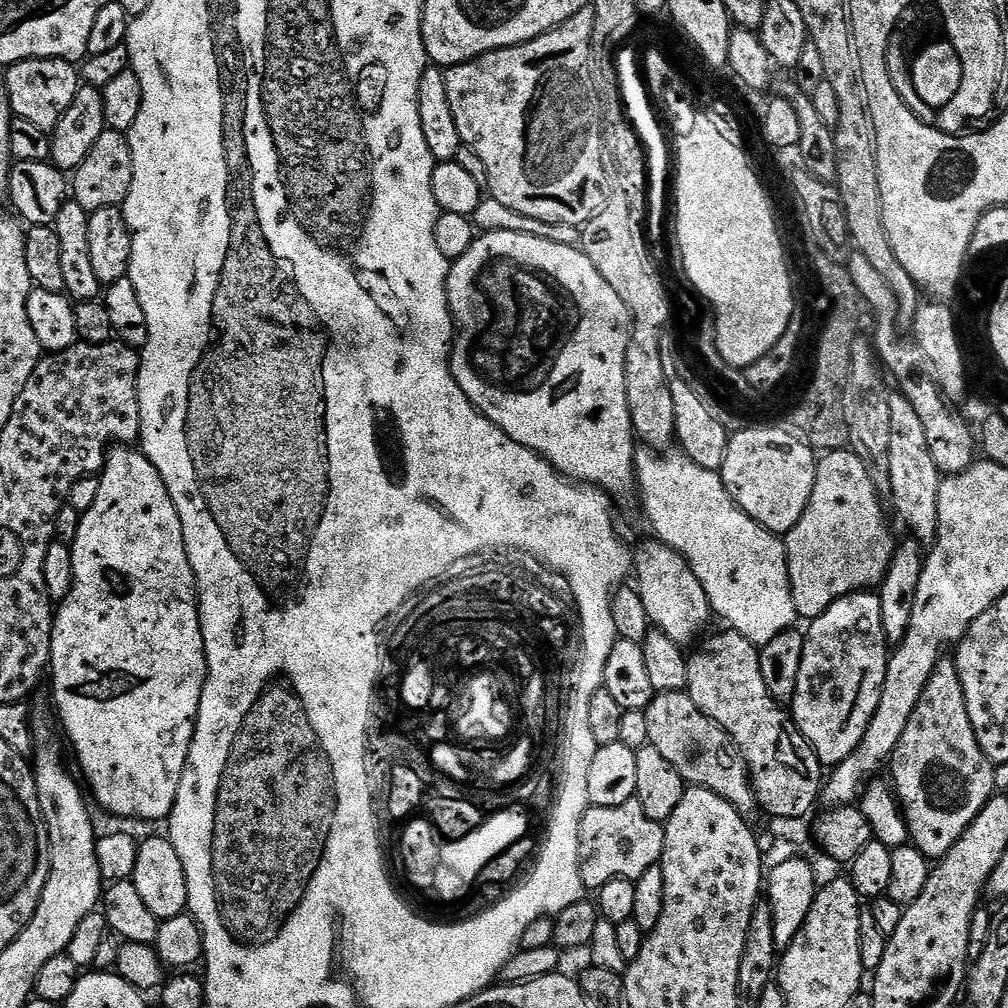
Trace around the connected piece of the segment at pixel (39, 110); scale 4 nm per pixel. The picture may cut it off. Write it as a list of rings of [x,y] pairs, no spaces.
[[[20,60],[5,72],[2,87],[8,91],[13,117],[34,122],[38,130],[49,134],[58,126],[58,118],[70,110],[82,83],[77,65],[70,60]]]

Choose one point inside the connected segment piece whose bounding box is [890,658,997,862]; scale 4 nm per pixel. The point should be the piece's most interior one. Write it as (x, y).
(941, 778)

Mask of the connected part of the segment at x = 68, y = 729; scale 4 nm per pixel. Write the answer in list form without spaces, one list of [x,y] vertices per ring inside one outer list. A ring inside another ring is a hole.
[[[116,446],[116,447],[113,447],[113,448],[112,448],[112,449],[111,449],[111,451],[109,451],[109,452],[108,452],[108,453],[107,453],[107,456],[106,456],[106,459],[105,459],[105,461],[104,461],[104,467],[103,467],[103,469],[102,469],[102,471],[101,471],[101,472],[100,472],[100,473],[99,473],[99,476],[98,476],[98,479],[99,479],[99,482],[100,482],[100,485],[99,485],[99,486],[98,486],[98,498],[94,498],[94,506],[90,506],[90,510],[86,510],[86,511],[85,511],[85,512],[84,512],[84,513],[82,513],[82,515],[81,515],[81,517],[80,517],[80,525],[79,525],[79,526],[78,526],[78,534],[77,534],[77,535],[76,535],[76,537],[75,537],[75,538],[74,538],[74,542],[73,542],[73,543],[72,543],[72,544],[71,544],[71,546],[70,546],[70,547],[71,547],[71,549],[72,549],[72,589],[71,589],[71,590],[70,590],[70,591],[69,591],[69,592],[68,592],[68,596],[67,596],[67,597],[66,597],[66,598],[65,598],[65,600],[61,600],[61,601],[59,601],[59,604],[58,604],[58,607],[57,607],[57,608],[56,608],[56,609],[55,609],[55,612],[54,612],[54,619],[53,619],[53,622],[52,622],[52,659],[51,659],[51,661],[50,661],[50,676],[51,676],[51,672],[52,672],[52,696],[53,696],[53,698],[54,698],[54,699],[56,699],[56,712],[57,712],[57,714],[58,714],[58,715],[60,715],[60,720],[61,720],[61,722],[62,722],[62,723],[64,723],[64,732],[65,732],[65,734],[66,734],[66,735],[68,735],[68,740],[69,740],[69,742],[70,742],[70,743],[72,743],[72,748],[73,748],[73,750],[74,750],[74,751],[76,751],[76,760],[77,760],[77,762],[78,762],[78,763],[80,763],[80,772],[81,772],[81,773],[80,773],[80,772],[79,772],[79,775],[80,775],[80,776],[81,776],[81,777],[83,777],[83,776],[82,776],[82,775],[84,775],[84,776],[85,776],[85,778],[86,778],[86,779],[88,779],[88,786],[87,786],[87,782],[86,782],[86,788],[87,788],[87,791],[88,791],[88,792],[89,792],[89,793],[90,793],[90,796],[91,796],[91,792],[90,792],[90,791],[92,791],[92,796],[93,796],[93,798],[94,798],[94,799],[96,799],[96,800],[97,800],[97,802],[98,802],[98,803],[100,803],[100,804],[101,804],[101,806],[102,806],[102,807],[104,807],[104,808],[105,808],[105,810],[106,810],[106,811],[108,811],[108,812],[109,812],[109,814],[110,814],[110,815],[112,815],[112,816],[125,816],[125,818],[126,818],[126,819],[128,819],[128,820],[132,820],[132,819],[134,819],[134,818],[135,818],[135,816],[137,816],[137,818],[138,818],[138,819],[140,819],[140,820],[160,820],[160,822],[164,822],[164,821],[167,821],[167,818],[168,818],[168,816],[169,816],[169,814],[170,814],[170,813],[172,813],[172,807],[173,807],[173,806],[174,806],[174,802],[175,802],[175,801],[176,801],[176,795],[177,795],[177,794],[178,794],[178,786],[179,786],[179,785],[180,785],[180,779],[181,779],[181,778],[182,778],[182,774],[183,774],[183,773],[184,773],[184,767],[185,767],[185,766],[186,766],[186,762],[187,762],[187,761],[188,761],[188,754],[189,754],[189,752],[190,752],[190,742],[191,742],[191,741],[192,741],[192,734],[193,734],[193,732],[194,732],[194,730],[195,730],[195,729],[196,729],[196,714],[197,714],[197,712],[198,712],[198,706],[199,706],[199,705],[200,705],[200,698],[201,698],[201,688],[202,688],[202,686],[203,686],[203,685],[204,685],[204,675],[205,675],[205,673],[206,673],[206,672],[207,672],[207,668],[206,668],[206,666],[205,666],[205,658],[204,658],[204,643],[203,643],[203,642],[202,642],[202,630],[201,630],[201,629],[200,629],[200,611],[199,611],[199,609],[198,609],[198,601],[197,601],[197,599],[196,599],[196,590],[195,590],[195,587],[194,587],[194,577],[193,577],[193,574],[192,574],[192,567],[191,567],[191,566],[190,566],[190,562],[189,562],[189,561],[188,561],[188,555],[187,555],[187,554],[186,554],[186,550],[185,550],[185,549],[184,549],[184,535],[183,535],[183,534],[182,534],[182,522],[181,522],[181,521],[180,521],[180,519],[179,519],[179,518],[178,518],[178,510],[177,510],[177,509],[176,509],[176,507],[175,507],[175,506],[174,506],[174,502],[173,502],[173,501],[172,501],[172,499],[171,499],[171,498],[170,498],[170,494],[169,494],[169,493],[168,493],[168,491],[167,491],[167,490],[166,490],[166,486],[165,486],[165,485],[164,485],[164,483],[163,483],[163,482],[162,482],[162,478],[161,478],[161,477],[160,477],[160,475],[159,475],[159,474],[158,474],[158,472],[157,472],[157,471],[156,471],[156,470],[154,470],[154,468],[153,468],[153,466],[152,466],[152,463],[151,463],[151,462],[150,462],[150,461],[148,461],[148,460],[147,460],[147,458],[145,458],[145,456],[144,456],[144,454],[143,454],[143,451],[140,451],[140,450],[137,450],[137,449],[136,449],[136,448],[135,448],[135,447],[132,447],[132,446]]]

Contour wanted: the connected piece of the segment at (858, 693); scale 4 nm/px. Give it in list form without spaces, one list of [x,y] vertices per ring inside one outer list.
[[[865,590],[838,598],[807,627],[804,632],[802,670],[798,670],[798,690],[790,705],[790,715],[821,765],[835,766],[854,754],[870,726],[870,718],[874,718],[878,710],[878,698],[882,698],[882,682],[886,682],[890,645],[882,630],[879,595],[875,591]]]

